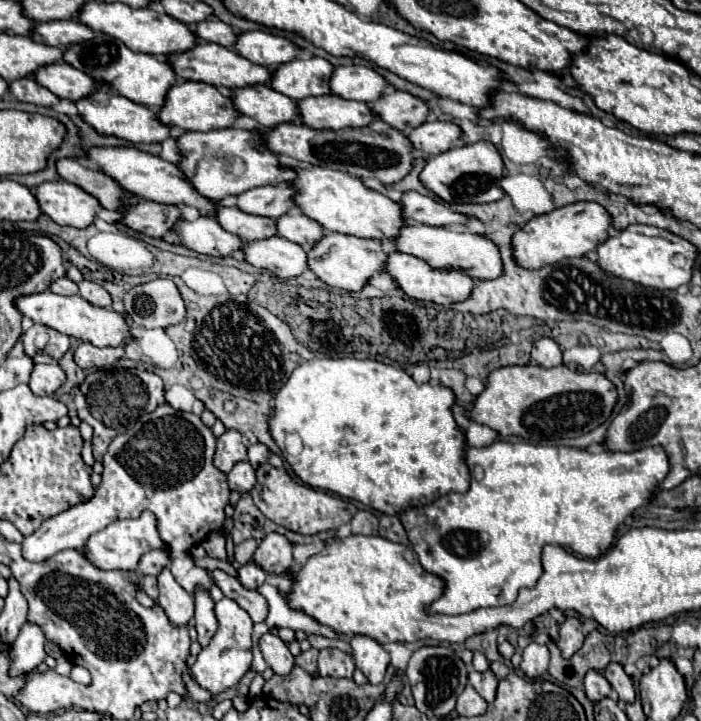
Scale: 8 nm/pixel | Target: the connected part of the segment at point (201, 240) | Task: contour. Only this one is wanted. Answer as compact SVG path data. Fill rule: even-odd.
M198 218L194 222L180 220L174 228L174 234L184 242L186 248L212 258L226 258L244 250L242 238L226 232L216 220L210 218Z

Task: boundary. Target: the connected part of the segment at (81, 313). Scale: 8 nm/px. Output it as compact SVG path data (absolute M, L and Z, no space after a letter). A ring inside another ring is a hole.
M46 290L46 292L18 298L16 306L24 316L30 316L36 324L44 324L48 328L54 328L54 330L66 334L66 336L72 336L72 338L78 338L84 342L92 342L98 348L124 346L134 338L132 330L122 314L118 314L112 308L94 306L88 300L84 300L82 296L62 296L62 294L54 294L54 292Z

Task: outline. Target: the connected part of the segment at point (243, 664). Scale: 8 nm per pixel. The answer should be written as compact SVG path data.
M222 598L216 602L216 618L218 618L218 630L210 644L198 654L196 664L190 668L196 682L210 690L212 694L220 694L228 688L232 688L250 668L252 664L252 620L246 610L242 610L234 600Z

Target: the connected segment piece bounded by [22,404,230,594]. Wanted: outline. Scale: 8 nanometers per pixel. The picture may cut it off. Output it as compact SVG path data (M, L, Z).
M170 404L158 406L112 440L102 460L102 482L96 486L94 496L52 516L42 528L26 536L22 554L28 560L42 562L60 550L84 546L94 532L114 520L138 518L142 510L150 510L158 518L160 536L170 550L168 568L176 582L190 594L198 584L210 588L210 578L206 570L194 564L190 548L220 530L224 522L224 504L228 502L230 488L226 474L214 466L214 450L216 436L200 416L176 410Z

